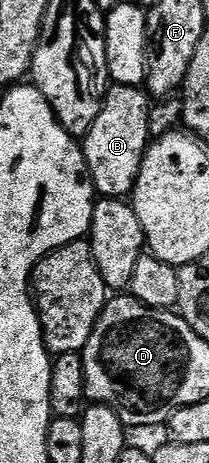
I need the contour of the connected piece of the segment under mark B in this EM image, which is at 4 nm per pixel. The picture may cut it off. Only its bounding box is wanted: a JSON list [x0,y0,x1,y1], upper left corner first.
[83,84,151,199]

